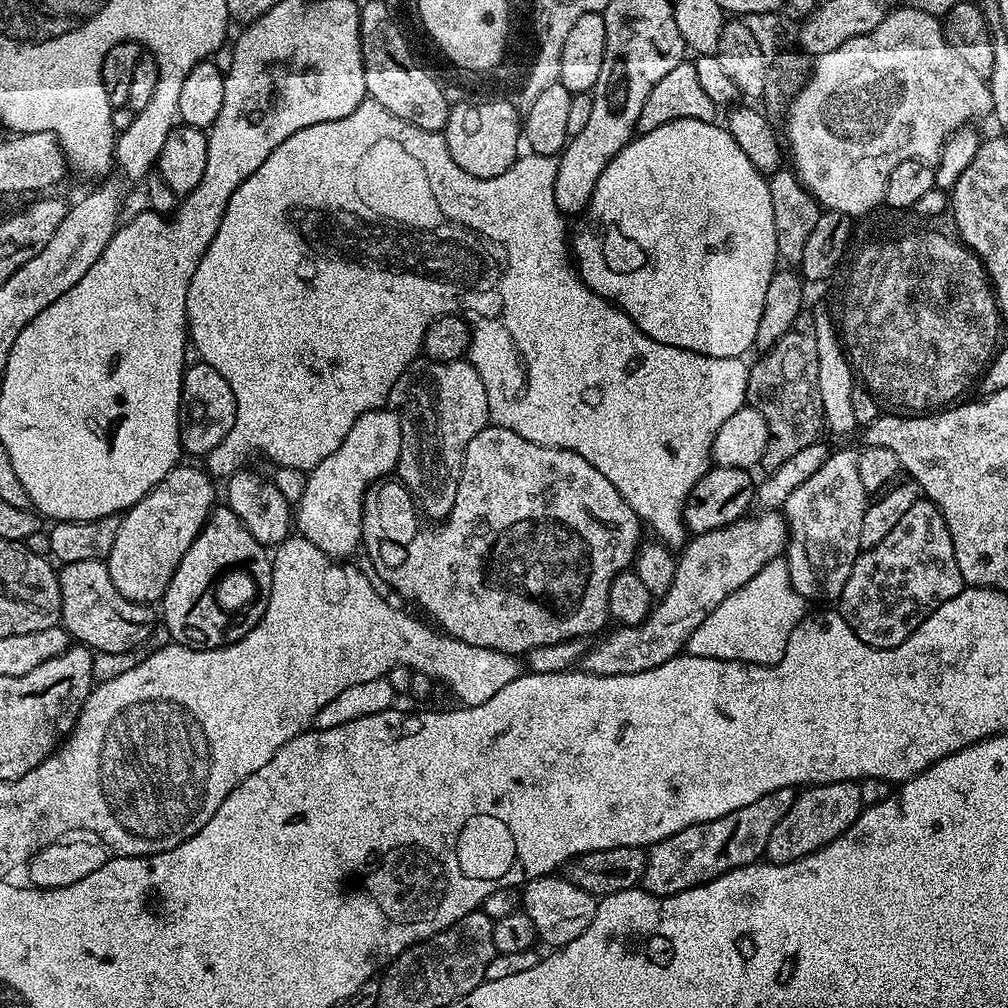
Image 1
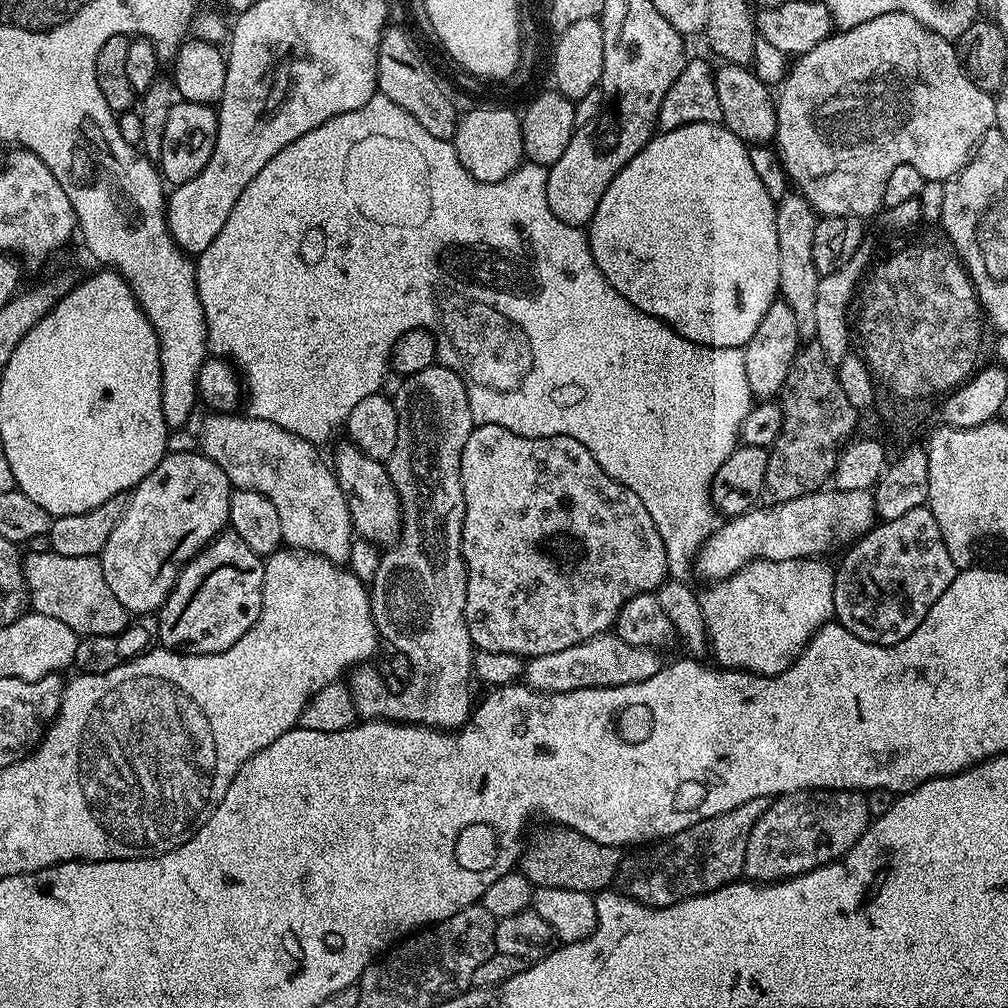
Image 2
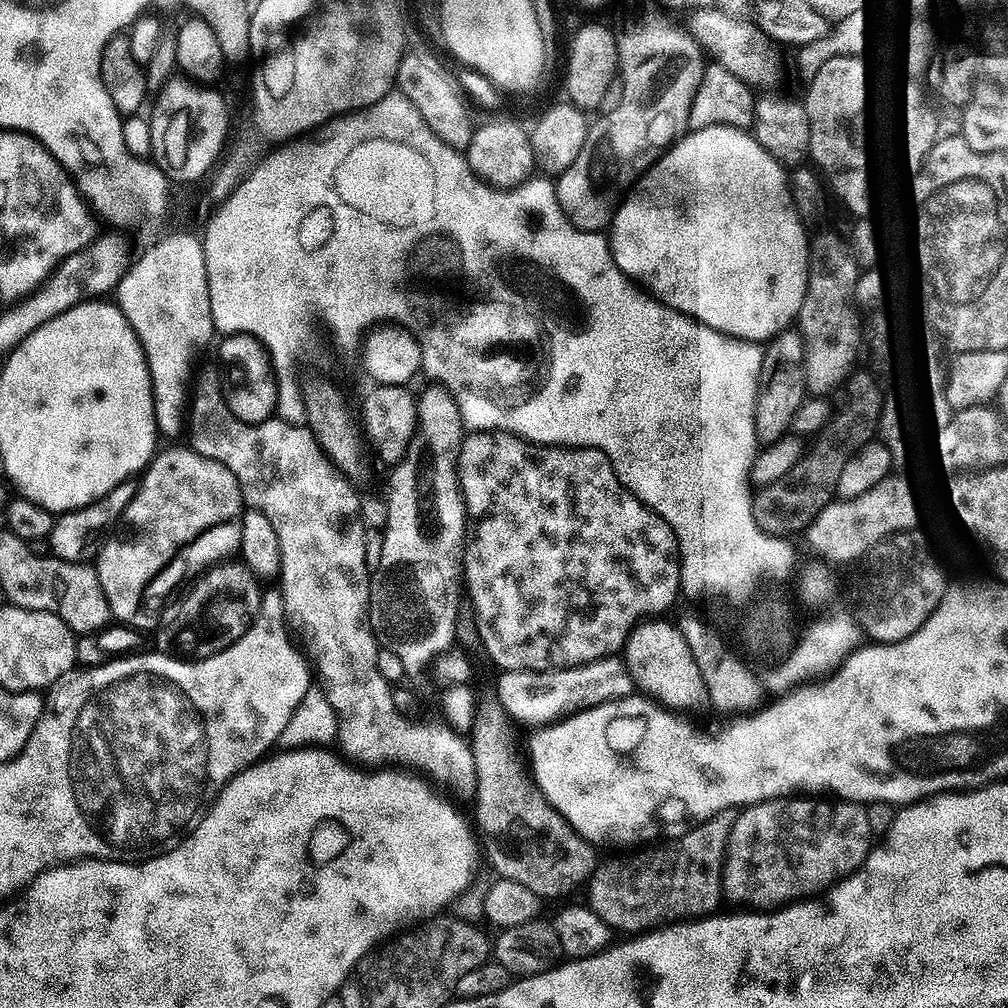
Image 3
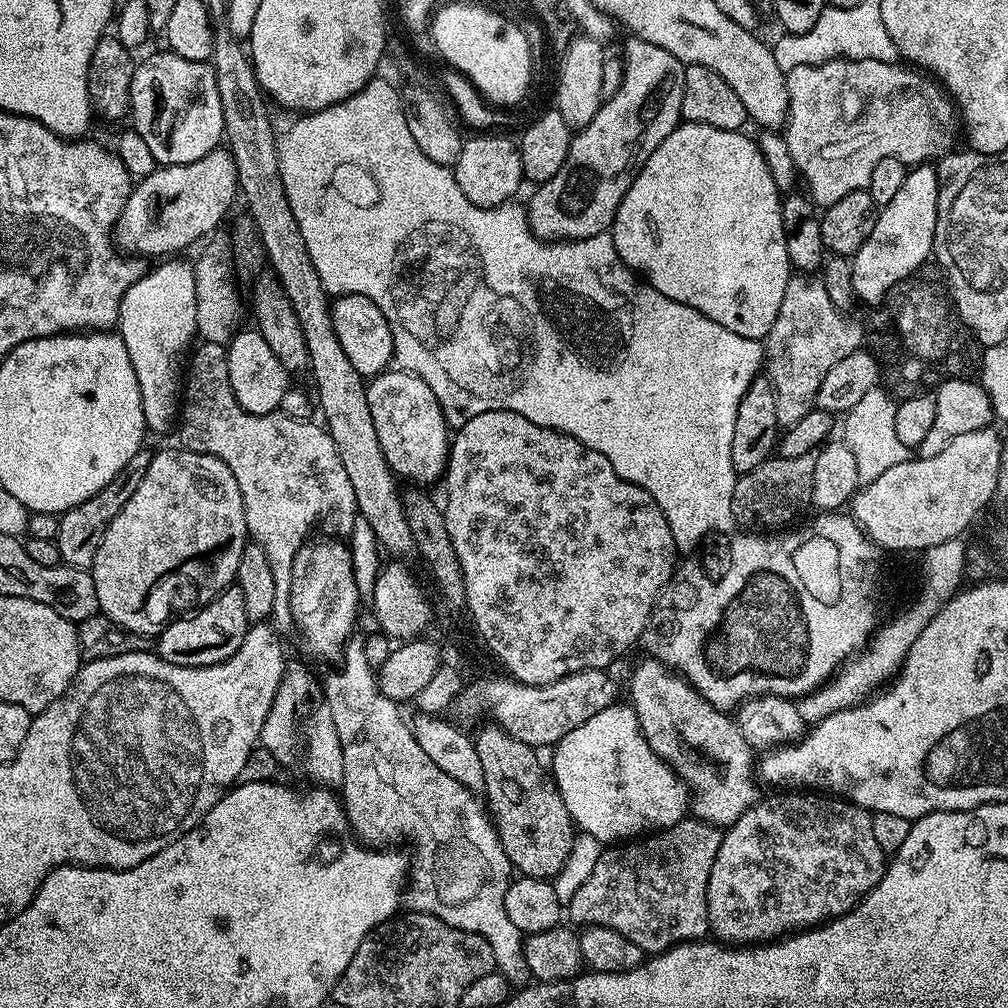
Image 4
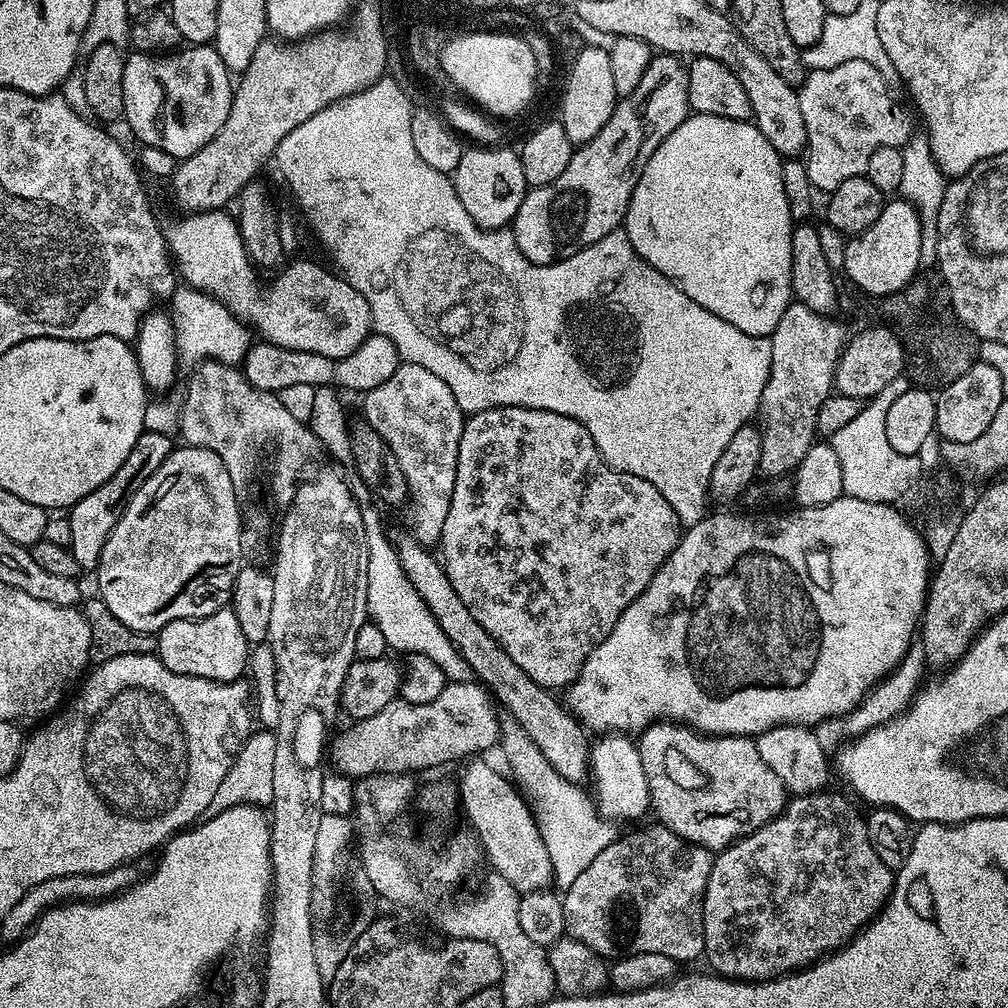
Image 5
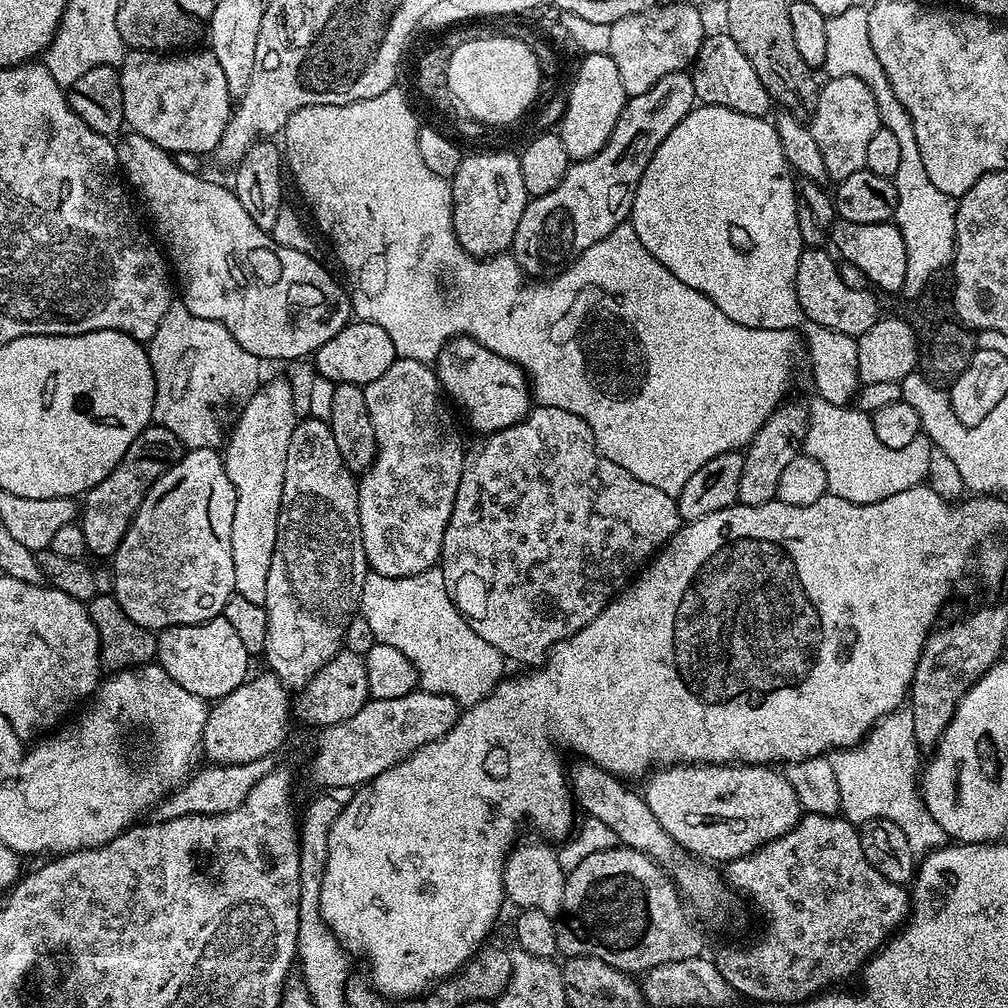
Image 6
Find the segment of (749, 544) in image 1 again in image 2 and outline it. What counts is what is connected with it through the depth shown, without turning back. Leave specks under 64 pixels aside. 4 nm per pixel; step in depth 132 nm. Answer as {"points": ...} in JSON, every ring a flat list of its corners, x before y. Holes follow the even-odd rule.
{"points":[[819,490,796,497,792,501,782,502,772,507,752,506,748,511,725,519,712,533,710,539,700,547,694,565,695,575,700,575,704,582,719,582,727,580,738,570,742,570,753,560,803,560,805,558,820,558,831,550,835,544,843,540,855,541,864,536,877,523,876,498,871,491,842,492,839,490],[605,634,586,642,578,642,578,646,566,646,566,650,554,650,554,654,531,657,525,663,522,680,535,692,569,692,583,688,626,686,654,678,654,674,658,674,662,667,660,655,655,648,639,648,618,635]]}

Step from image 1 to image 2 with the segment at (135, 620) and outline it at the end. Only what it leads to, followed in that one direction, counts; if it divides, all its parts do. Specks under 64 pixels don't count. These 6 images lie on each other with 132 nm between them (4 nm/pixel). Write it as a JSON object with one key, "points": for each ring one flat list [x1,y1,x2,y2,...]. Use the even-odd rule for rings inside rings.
{"points":[[54,551,28,552,23,562,31,611,58,618,58,622,66,622,66,626,70,626,70,630,74,630,80,638,117,636,122,629,128,627,130,614,122,602,114,598,97,557,66,558]]}

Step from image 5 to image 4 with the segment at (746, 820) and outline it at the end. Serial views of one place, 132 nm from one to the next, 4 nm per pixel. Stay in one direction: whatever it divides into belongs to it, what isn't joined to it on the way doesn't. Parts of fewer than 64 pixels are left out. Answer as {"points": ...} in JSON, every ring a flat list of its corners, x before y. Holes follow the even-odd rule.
{"points":[[644,658,633,670,628,692,632,695,630,707,636,711,636,723,640,725,640,733,646,738,650,750,654,750,658,758,665,760,687,784,690,812,695,819,717,826,727,826,742,818,746,810,756,805,756,801,761,799,762,791,760,792,761,785,758,783,758,764,754,759,754,749,748,745,746,738,742,738,735,719,727,711,706,702,700,691,688,683,679,672,669,668,661,660,651,658]]}

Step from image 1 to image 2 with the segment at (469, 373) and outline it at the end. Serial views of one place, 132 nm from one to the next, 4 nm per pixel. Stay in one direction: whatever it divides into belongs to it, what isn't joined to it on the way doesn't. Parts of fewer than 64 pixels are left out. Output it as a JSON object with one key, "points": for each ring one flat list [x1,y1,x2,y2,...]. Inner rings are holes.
{"points":[[433,366,399,382,400,389,394,395,398,442,386,463,403,512,400,545,384,552,370,579,370,595,381,637,387,643,389,640,397,653,412,660,412,676,399,694,390,694,378,669,357,666,351,669,350,687,357,717,371,714,402,724,455,730,467,724,474,711,474,645,464,613,468,576,460,576,462,560,456,560,456,548,436,548,432,544,440,536,452,540,452,532,436,532,436,524,444,524,444,516,432,516,432,512,460,512,460,494,464,491,460,477,462,450,474,421,461,373]]}

